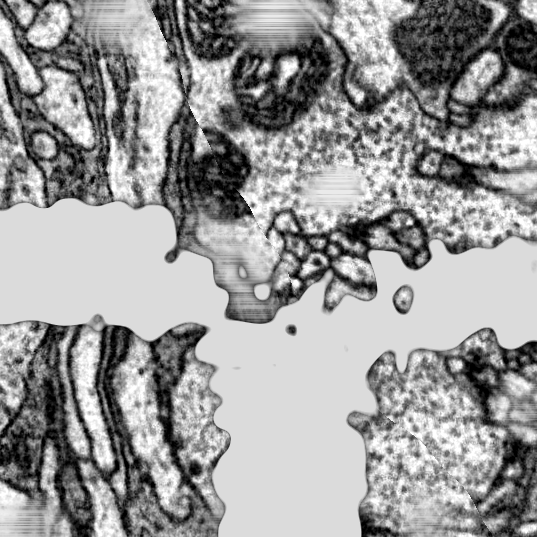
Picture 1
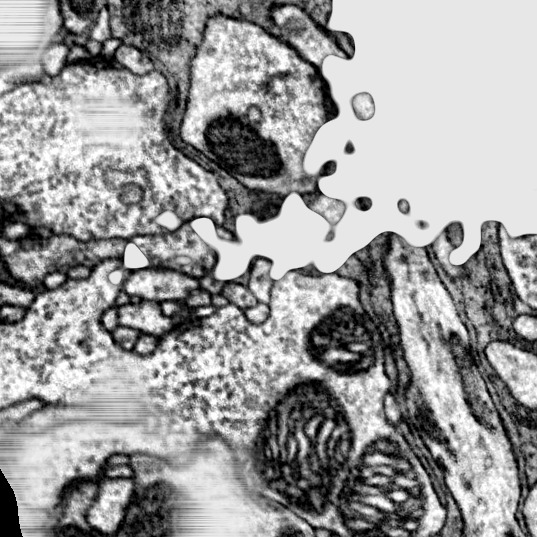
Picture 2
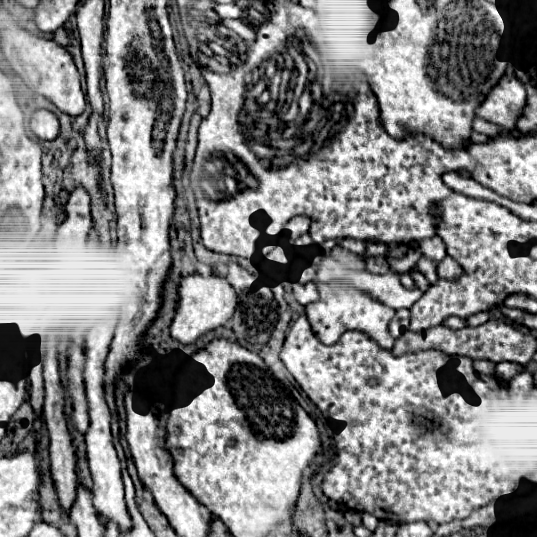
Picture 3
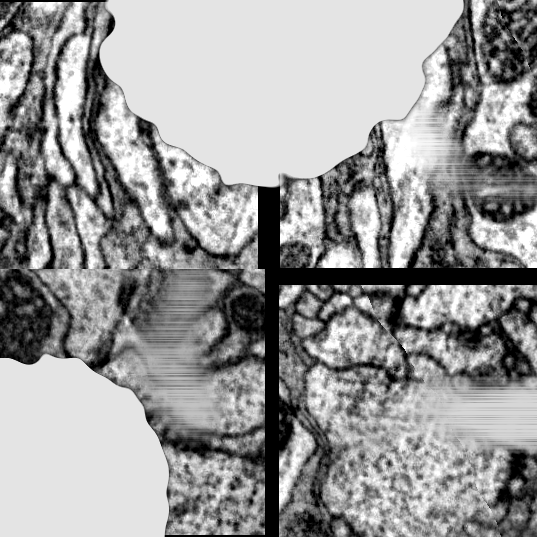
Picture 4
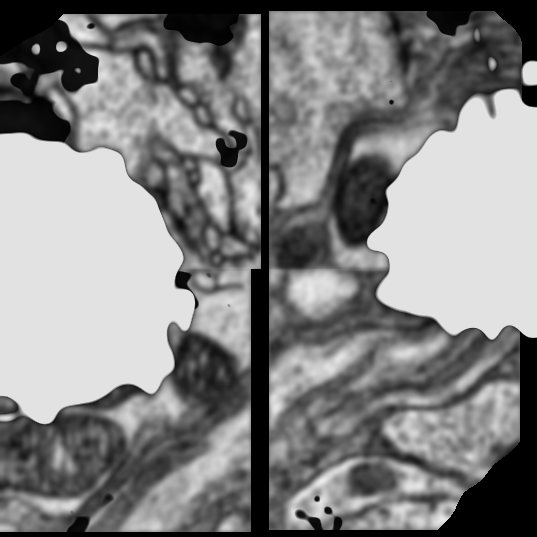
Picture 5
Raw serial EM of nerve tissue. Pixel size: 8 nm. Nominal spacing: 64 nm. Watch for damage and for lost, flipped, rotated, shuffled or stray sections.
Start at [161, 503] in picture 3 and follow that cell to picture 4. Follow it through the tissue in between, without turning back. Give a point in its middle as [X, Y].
[119, 124]

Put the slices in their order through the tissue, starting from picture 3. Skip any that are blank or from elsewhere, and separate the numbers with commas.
3, 5, 2, 1, 4

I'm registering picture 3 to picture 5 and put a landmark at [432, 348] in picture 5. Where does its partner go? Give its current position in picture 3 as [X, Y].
[82, 361]

